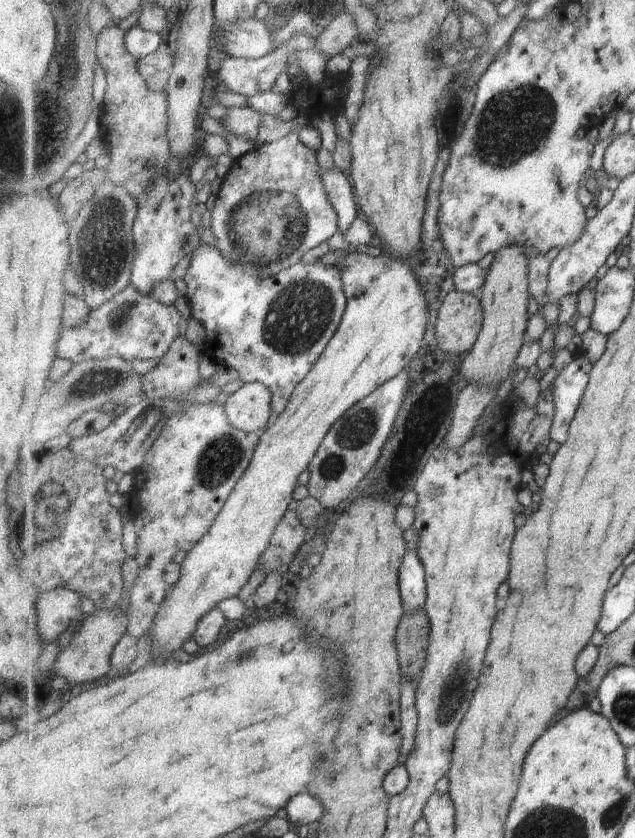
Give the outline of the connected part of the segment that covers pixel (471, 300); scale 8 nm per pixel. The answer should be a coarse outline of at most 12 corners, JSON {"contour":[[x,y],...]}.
{"contour":[[453,289],[438,311],[441,350],[469,353],[482,332],[480,295]]}

